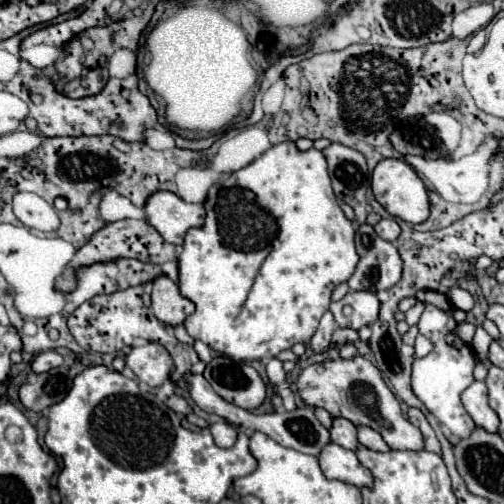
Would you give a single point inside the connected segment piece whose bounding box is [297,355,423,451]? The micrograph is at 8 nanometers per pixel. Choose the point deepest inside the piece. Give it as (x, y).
(353, 388)

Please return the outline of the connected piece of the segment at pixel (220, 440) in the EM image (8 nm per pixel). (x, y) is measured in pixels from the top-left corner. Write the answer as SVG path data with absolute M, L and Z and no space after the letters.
M217 421L209 427L209 431L213 433L215 437L215 443L219 447L233 447L233 443L237 441L237 429L231 425L231 423L225 423L225 421Z

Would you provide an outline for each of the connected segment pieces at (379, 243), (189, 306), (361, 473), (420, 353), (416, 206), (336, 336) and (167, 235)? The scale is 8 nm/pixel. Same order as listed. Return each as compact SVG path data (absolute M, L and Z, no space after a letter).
M369 223L357 227L355 247L361 259L347 281L353 291L381 291L393 287L401 279L403 263L397 247L391 241L381 239Z
M159 275L153 279L153 313L155 317L165 325L179 325L185 321L187 315L193 313L193 301L185 299L179 293L179 287L175 281L171 281L167 275Z
M329 441L325 451L321 451L319 465L329 479L341 479L355 487L369 487L373 483L371 471L357 461L357 455L333 441Z
M417 335L415 357L425 357L425 355L429 355L429 351L433 351L433 341L427 339L425 335Z
M381 159L377 167L373 169L371 177L371 189L375 193L375 199L395 217L401 217L403 221L409 223L421 223L429 217L429 197L427 197L427 187L419 179L419 175L413 171L409 163L403 159Z
M337 327L335 333L333 333L333 343L335 345L345 345L345 343L353 343L359 339L359 333L355 329L349 329L349 327Z
M157 191L145 201L145 219L161 237L173 245L181 245L189 227L201 227L205 219L203 205L185 203L171 191Z

